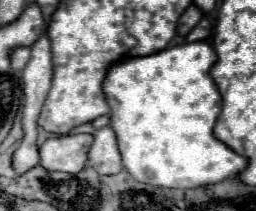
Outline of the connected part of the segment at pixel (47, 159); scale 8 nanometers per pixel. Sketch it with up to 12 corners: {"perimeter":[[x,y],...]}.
{"perimeter":[[66,134],[40,146],[46,170],[84,168],[92,134]]}

